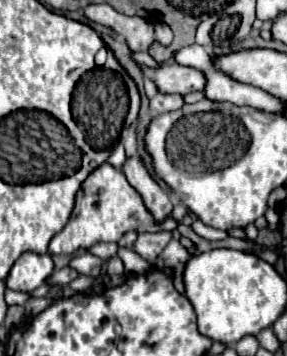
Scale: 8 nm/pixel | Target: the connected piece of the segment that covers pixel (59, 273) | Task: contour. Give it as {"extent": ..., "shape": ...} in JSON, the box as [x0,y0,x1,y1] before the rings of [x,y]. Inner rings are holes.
{"extent":[45,267,79,285],"shape":[[[71,267],[55,269],[45,283],[47,283],[47,285],[69,285],[77,275],[79,275],[79,273],[77,273],[75,269],[71,269]]]}

